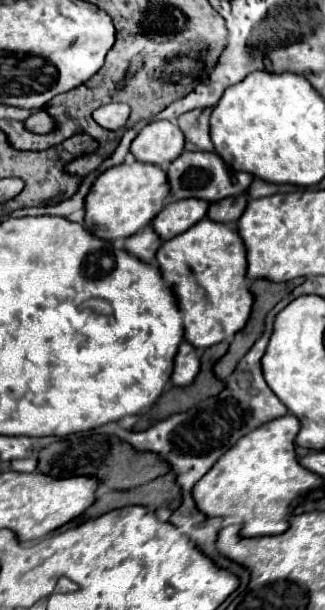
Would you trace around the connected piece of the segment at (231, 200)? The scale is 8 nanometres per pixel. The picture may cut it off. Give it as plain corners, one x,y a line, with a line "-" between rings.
246,193
238,195
238,197
228,197
226,201
218,201
218,205
210,205
210,211
208,211
208,217
214,219
214,221
220,221
220,223
236,223
244,209
248,205
248,197

